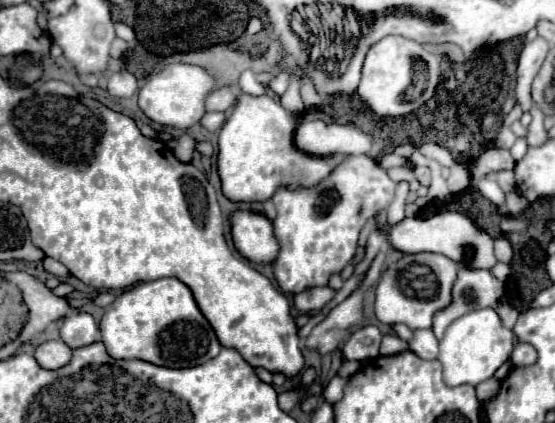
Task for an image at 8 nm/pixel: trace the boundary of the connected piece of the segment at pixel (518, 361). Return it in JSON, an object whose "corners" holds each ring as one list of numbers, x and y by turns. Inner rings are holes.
{"corners":[[520,342,514,346,514,352,508,360,512,366,530,366,532,362,536,362,536,348,532,344]]}

